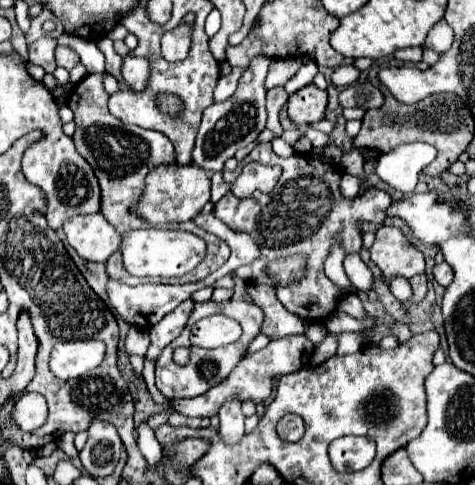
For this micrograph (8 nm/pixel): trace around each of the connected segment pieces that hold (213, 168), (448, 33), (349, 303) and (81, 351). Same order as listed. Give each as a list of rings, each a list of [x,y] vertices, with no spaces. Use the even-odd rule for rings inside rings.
[[[259,54],[257,58],[251,60],[249,68],[243,72],[239,86],[231,98],[225,102],[215,102],[211,104],[201,118],[199,134],[195,140],[195,150],[193,150],[193,160],[197,166],[201,166],[205,172],[221,172],[225,162],[235,156],[239,148],[245,148],[247,144],[255,142],[257,136],[263,132],[267,124],[267,110],[265,110],[265,76],[269,70],[271,58],[265,54]]]
[[[445,20],[437,22],[437,26],[433,26],[433,30],[427,34],[425,40],[425,48],[433,48],[437,54],[443,54],[445,50],[449,50],[453,42],[453,30],[449,28],[449,24]]]
[[[347,294],[347,296],[343,298],[343,302],[339,304],[339,308],[341,308],[343,312],[355,316],[355,318],[363,318],[363,316],[365,316],[363,304],[361,304],[361,300],[359,300],[355,294]]]
[[[97,340],[59,342],[51,352],[51,370],[59,380],[83,378],[101,364],[105,356],[105,344]]]

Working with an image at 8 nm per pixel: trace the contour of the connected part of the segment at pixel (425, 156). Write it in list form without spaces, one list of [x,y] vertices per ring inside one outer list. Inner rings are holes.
[[[403,144],[377,158],[375,174],[395,190],[411,194],[421,170],[437,152],[429,144]]]

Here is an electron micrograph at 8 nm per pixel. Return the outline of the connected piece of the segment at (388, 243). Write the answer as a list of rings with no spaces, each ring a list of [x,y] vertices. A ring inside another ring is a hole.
[[[381,226],[377,230],[369,254],[371,262],[375,262],[381,268],[383,278],[413,278],[425,272],[423,252],[417,250],[417,246],[411,244],[409,238],[395,226]]]

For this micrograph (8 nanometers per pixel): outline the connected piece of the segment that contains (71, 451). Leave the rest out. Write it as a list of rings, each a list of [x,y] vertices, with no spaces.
[[[63,434],[63,436],[59,438],[59,442],[57,442],[57,446],[59,446],[69,458],[77,458],[77,456],[79,456],[79,452],[77,452],[75,446],[73,446],[73,436],[75,436],[75,434]]]

